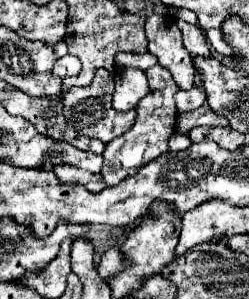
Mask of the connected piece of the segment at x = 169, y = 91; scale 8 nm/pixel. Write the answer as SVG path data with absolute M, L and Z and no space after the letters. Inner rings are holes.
M154 65L152 69L148 69L146 75L148 75L148 83L150 83L150 93L136 107L136 113L138 113L136 123L132 125L132 129L128 133L112 139L104 149L102 177L104 177L106 185L110 185L110 187L114 187L122 179L134 175L138 167L144 167L146 163L150 163L156 157L160 157L162 153L166 153L168 151L168 139L176 131L178 109L174 103L174 95L180 91L180 87L172 79L172 75L160 65ZM110 167L120 167L120 169L110 169Z

